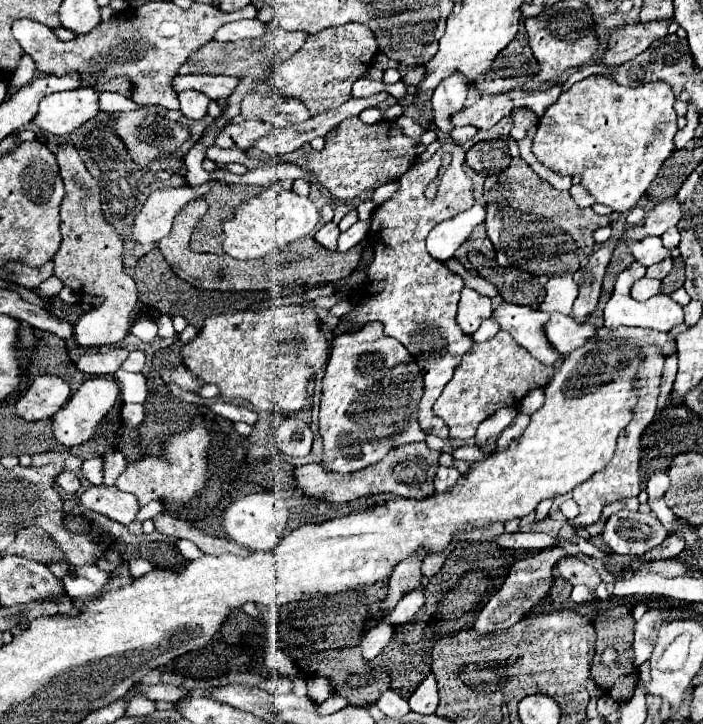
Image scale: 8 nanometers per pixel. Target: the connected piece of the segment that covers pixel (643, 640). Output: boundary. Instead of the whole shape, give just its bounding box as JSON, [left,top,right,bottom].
[632,609,664,667]

